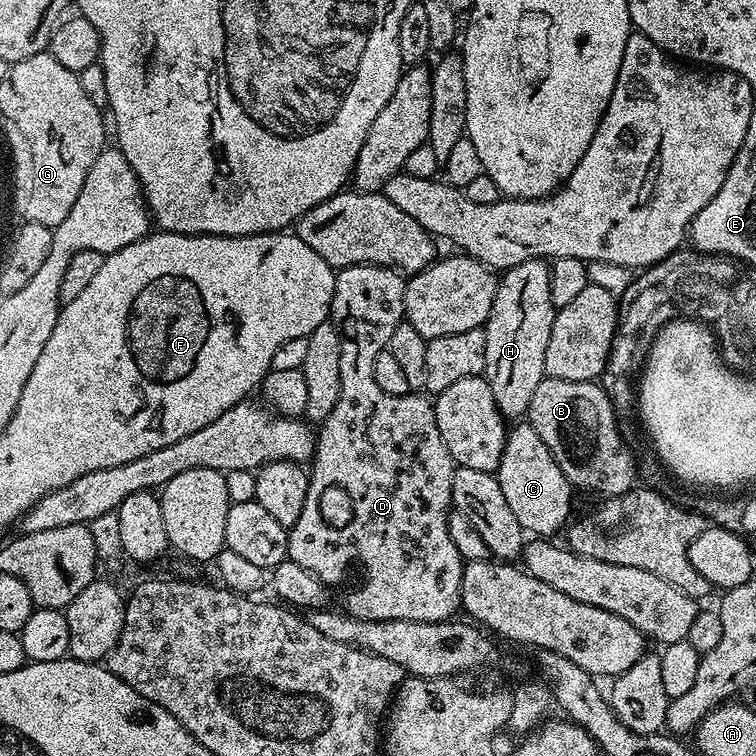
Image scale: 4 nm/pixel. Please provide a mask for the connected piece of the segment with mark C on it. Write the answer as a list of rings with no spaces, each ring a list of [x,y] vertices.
[[[527,422],[520,423],[516,429],[508,432],[500,466],[494,475],[502,486],[502,495],[510,505],[514,518],[518,518],[525,533],[552,538],[560,527],[561,531],[569,523],[568,511],[572,508],[574,486],[566,474],[562,474],[558,462],[554,462],[554,454],[550,454],[546,442],[538,438],[538,430],[534,430]]]

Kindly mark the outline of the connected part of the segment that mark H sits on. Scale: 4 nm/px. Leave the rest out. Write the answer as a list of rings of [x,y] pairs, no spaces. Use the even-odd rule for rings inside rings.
[[[528,259],[526,262],[519,263],[518,266],[507,269],[497,283],[494,303],[483,327],[486,334],[484,377],[491,386],[491,393],[494,394],[494,400],[500,412],[510,420],[516,416],[523,417],[527,413],[530,399],[545,379],[546,347],[550,340],[550,330],[556,313],[550,296],[549,270],[549,263],[545,259]]]

